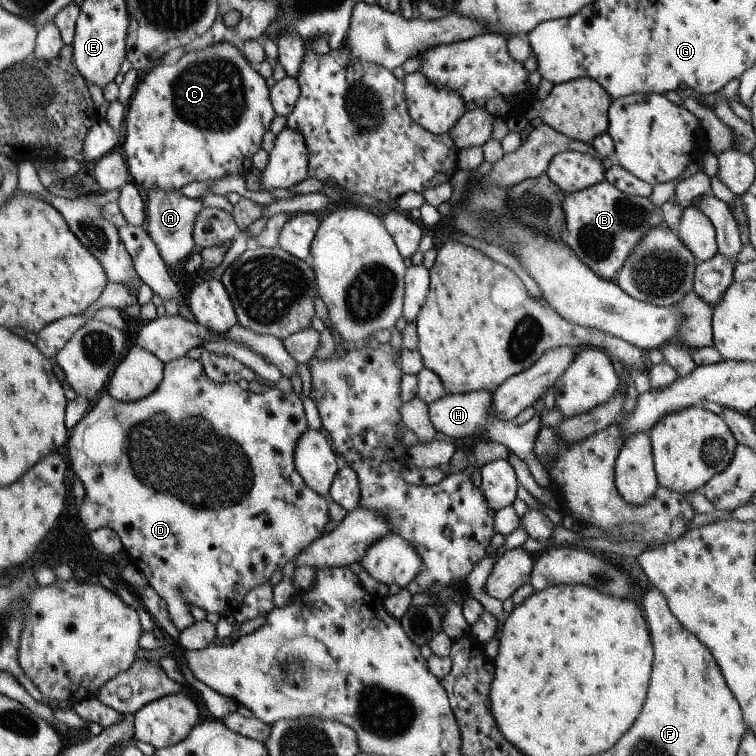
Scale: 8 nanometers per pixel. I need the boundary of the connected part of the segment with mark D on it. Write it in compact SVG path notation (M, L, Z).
M181 356L163 366L161 382L146 398L121 403L103 394L71 429L63 450L69 470L85 490L77 512L81 523L87 531L106 527L117 534L129 562L143 574L148 586L165 602L171 623L179 633L192 624L189 611L191 606L203 609L205 613L215 613L219 617L232 615L251 588L268 582L275 570L282 570L291 558L298 557L313 540L320 538L323 526L330 521L327 514L329 501L307 488L295 471L295 442L299 442L299 436L308 427L302 400L294 393L283 394L277 388L268 388L261 394L253 394L249 390L241 390L235 382L214 384L206 378L199 360Z

